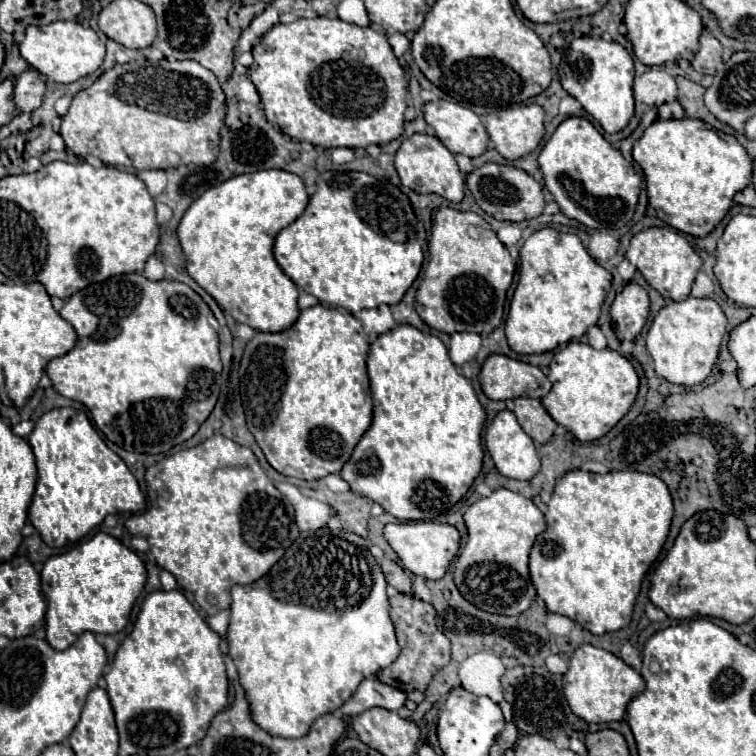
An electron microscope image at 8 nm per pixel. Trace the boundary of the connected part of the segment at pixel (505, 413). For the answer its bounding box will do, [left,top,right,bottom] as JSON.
[484,410,540,480]

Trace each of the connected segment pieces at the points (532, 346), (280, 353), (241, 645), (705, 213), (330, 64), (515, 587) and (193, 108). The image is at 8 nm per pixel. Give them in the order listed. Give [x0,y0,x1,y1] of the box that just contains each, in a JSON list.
[[504,228,612,354],[240,304,372,480],[226,528,400,738],[632,120,752,238],[248,5,408,150],[454,488,546,616],[60,58,226,170]]

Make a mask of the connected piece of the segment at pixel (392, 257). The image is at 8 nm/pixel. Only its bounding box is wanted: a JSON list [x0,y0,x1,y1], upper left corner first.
[274,172,424,314]

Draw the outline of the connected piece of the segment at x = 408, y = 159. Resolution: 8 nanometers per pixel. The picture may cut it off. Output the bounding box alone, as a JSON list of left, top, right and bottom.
[394,134,464,202]

